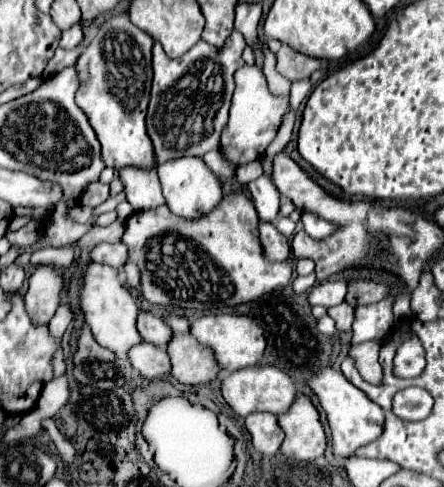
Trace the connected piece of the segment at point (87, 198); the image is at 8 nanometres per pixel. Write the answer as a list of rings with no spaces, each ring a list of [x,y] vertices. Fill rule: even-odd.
[[[96,181],[92,185],[88,185],[88,189],[82,193],[82,205],[90,205],[90,207],[98,207],[100,203],[106,201],[106,195],[108,195],[108,185]]]

